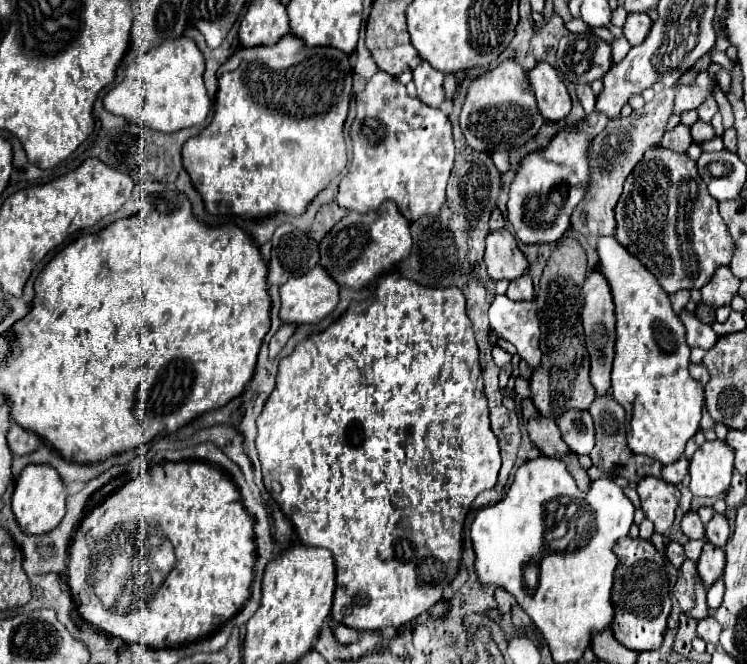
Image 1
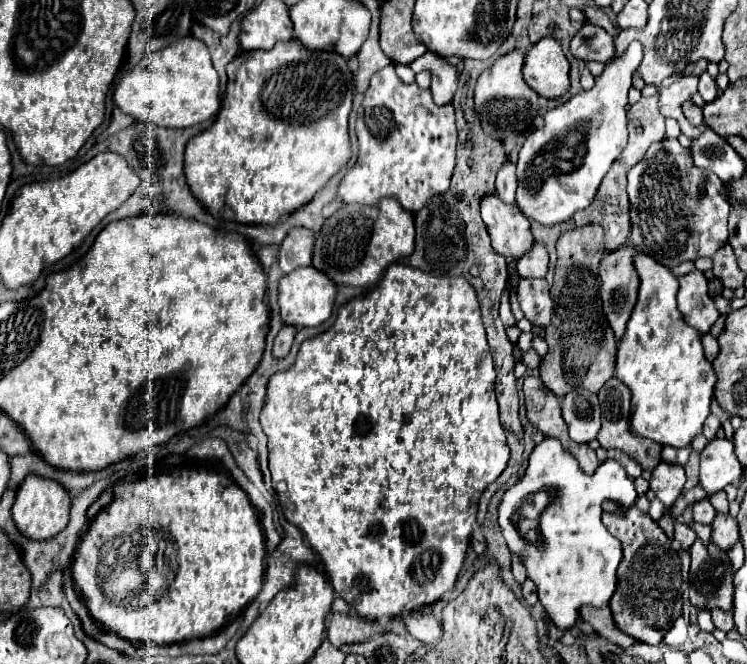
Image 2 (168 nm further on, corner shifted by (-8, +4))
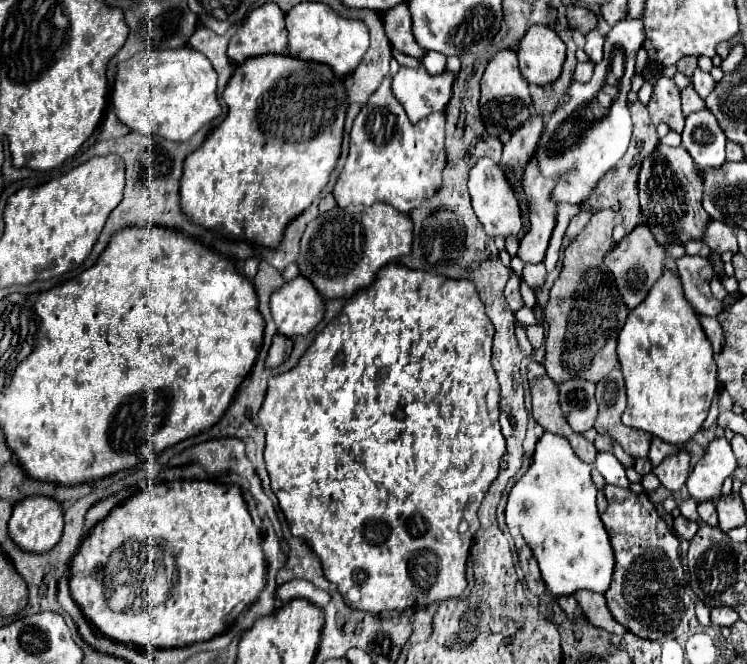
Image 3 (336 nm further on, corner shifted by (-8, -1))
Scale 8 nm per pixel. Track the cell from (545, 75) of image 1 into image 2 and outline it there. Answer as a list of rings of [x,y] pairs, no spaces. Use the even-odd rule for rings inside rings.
[[[542,37],[536,41],[526,57],[522,67],[524,81],[542,97],[560,97],[568,89],[568,59],[562,51],[562,45],[552,37]]]

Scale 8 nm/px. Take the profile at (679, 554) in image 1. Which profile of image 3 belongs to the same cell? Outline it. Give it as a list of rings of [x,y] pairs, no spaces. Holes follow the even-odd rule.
[[[678,516],[678,518],[674,518],[674,532],[682,540],[692,540],[692,536],[698,532],[698,524],[696,522],[688,522],[686,518]]]

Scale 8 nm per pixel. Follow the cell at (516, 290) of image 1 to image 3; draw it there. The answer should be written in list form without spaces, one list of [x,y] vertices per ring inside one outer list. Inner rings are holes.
[[[530,160],[522,176],[524,192],[530,198],[530,228],[520,240],[518,248],[518,258],[524,264],[540,264],[544,260],[556,216],[556,206],[550,202],[552,184],[554,182],[538,174],[538,166],[534,166],[534,160]]]

